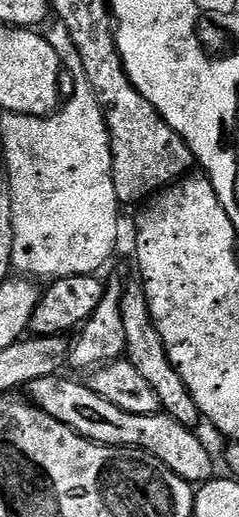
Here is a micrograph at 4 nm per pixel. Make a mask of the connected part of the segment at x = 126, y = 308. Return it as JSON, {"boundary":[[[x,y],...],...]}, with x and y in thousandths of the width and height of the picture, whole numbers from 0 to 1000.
{"boundary":[[[561,544],[519,557],[506,594],[515,640],[527,646],[519,692],[536,694],[548,706],[565,706],[573,720],[632,745],[632,752],[665,768],[665,783],[686,801],[749,814],[749,822],[820,828],[845,816],[841,793],[833,783],[816,783],[816,768],[799,768],[766,729],[749,729],[699,691],[699,667],[682,667],[682,652],[665,652],[665,636],[640,627],[623,576],[586,545]]]}

